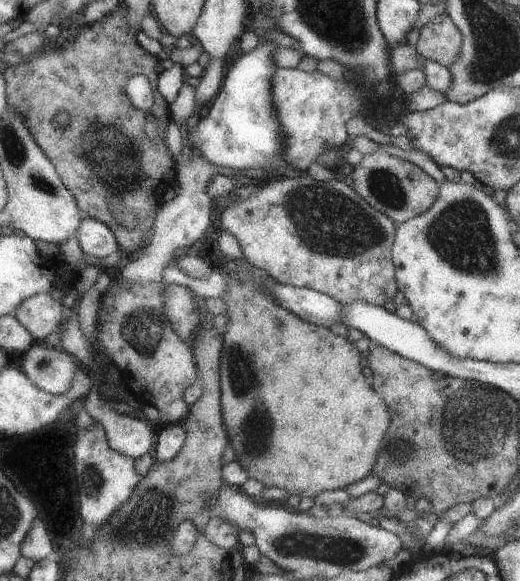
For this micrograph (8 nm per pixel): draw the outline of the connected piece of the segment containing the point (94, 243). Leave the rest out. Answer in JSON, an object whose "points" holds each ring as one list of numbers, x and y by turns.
{"points":[[85,216,76,235,82,250,87,255,102,258,104,267,117,257,120,250,117,236,101,220]]}

